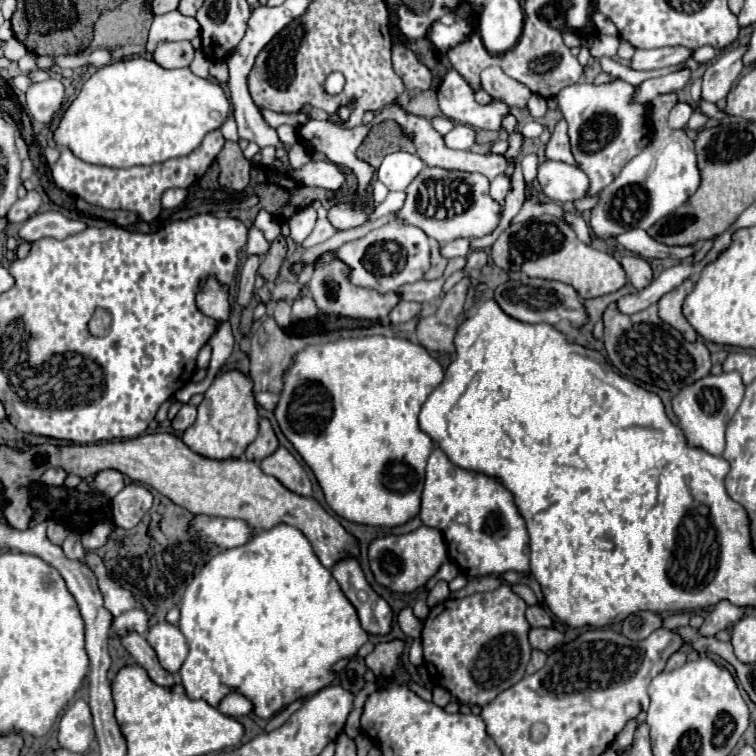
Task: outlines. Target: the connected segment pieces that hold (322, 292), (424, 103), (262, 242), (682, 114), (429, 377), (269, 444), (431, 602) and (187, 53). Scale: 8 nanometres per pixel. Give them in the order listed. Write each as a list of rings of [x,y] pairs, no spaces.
[[[324,252],[318,256],[318,260],[314,264],[314,274],[308,282],[308,290],[310,290],[316,306],[324,312],[348,316],[348,318],[356,318],[356,320],[376,320],[376,318],[388,316],[390,310],[400,300],[398,294],[396,292],[380,294],[380,292],[370,290],[370,288],[358,288],[358,286],[350,284],[348,272],[350,272],[350,268],[346,268],[346,264],[342,264],[342,260],[338,260],[334,256],[334,252]]]
[[[424,90],[420,94],[416,94],[408,104],[406,104],[406,112],[416,114],[416,116],[424,116],[424,118],[434,118],[440,116],[440,108],[438,108],[438,100],[436,100],[436,92],[434,90]]]
[[[252,228],[248,234],[248,244],[246,244],[246,256],[262,256],[266,254],[270,248],[270,244],[266,242],[264,234],[258,228]]]
[[[678,102],[678,104],[672,108],[670,118],[668,118],[668,120],[670,120],[670,128],[684,128],[692,112],[694,112],[694,110],[692,110],[690,104],[686,104],[686,102]]]
[[[388,336],[342,338],[342,340],[336,340],[336,342],[306,346],[302,352],[298,352],[298,356],[294,356],[292,364],[282,374],[284,388],[280,392],[280,400],[274,408],[274,416],[278,420],[282,434],[288,438],[288,442],[296,448],[296,452],[302,456],[302,460],[314,472],[314,476],[316,476],[316,480],[318,480],[318,484],[320,484],[320,488],[326,496],[328,506],[338,516],[342,516],[350,522],[356,522],[356,524],[392,528],[392,526],[406,524],[408,520],[412,520],[420,512],[420,494],[422,494],[422,488],[424,488],[424,468],[426,468],[430,452],[434,450],[434,442],[418,428],[418,412],[420,412],[420,406],[424,404],[426,396],[430,396],[430,392],[442,382],[442,376],[444,376],[442,366],[426,352],[426,348],[420,346],[420,344],[414,344],[410,340],[404,340],[404,338],[388,338]]]
[[[264,418],[264,420],[260,420],[258,438],[246,448],[244,456],[246,456],[248,460],[260,462],[260,460],[264,460],[266,456],[274,454],[276,448],[278,448],[278,438],[276,438],[276,434],[274,434],[274,430],[272,430],[272,424]]]
[[[438,582],[430,592],[428,592],[428,600],[426,600],[426,604],[428,604],[428,608],[434,608],[436,604],[440,604],[440,602],[444,602],[444,600],[448,600],[448,596],[450,596],[450,588],[448,588],[448,582]]]
[[[162,42],[154,52],[154,60],[164,68],[190,66],[194,58],[194,46],[190,42]]]

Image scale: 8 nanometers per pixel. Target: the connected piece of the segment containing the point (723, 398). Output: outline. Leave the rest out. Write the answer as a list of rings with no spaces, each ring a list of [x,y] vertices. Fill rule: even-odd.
[[[722,372],[718,376],[708,374],[706,378],[682,388],[678,396],[672,400],[672,408],[680,420],[680,426],[686,434],[688,444],[720,456],[726,446],[726,440],[724,440],[726,426],[732,420],[734,412],[738,410],[742,396],[744,396],[744,384],[738,372]]]

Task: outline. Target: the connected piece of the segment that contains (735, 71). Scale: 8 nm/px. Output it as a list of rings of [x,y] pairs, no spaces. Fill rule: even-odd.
[[[748,44],[738,46],[730,52],[718,56],[714,62],[710,62],[706,66],[704,86],[702,86],[702,100],[718,104],[726,98],[726,94],[730,92],[736,78],[744,72],[742,56],[746,54],[746,48],[748,48]]]

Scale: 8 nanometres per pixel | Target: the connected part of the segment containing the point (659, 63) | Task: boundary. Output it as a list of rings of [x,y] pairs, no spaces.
[[[676,46],[676,48],[658,48],[658,50],[636,50],[630,68],[632,70],[656,70],[664,66],[678,66],[692,56],[692,50]]]

